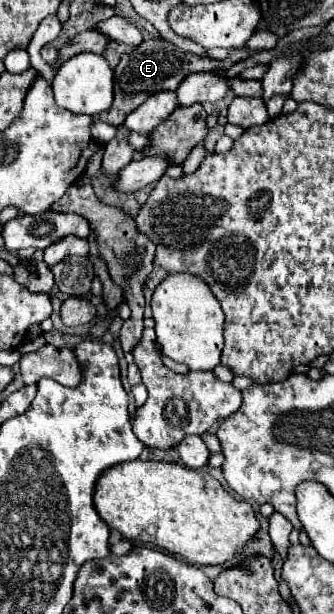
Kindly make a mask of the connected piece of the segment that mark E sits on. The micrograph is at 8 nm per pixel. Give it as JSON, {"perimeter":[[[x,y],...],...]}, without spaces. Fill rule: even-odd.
{"perimeter":[[[163,38],[145,40],[137,48],[133,48],[129,54],[121,56],[119,66],[115,68],[115,100],[113,100],[109,110],[99,114],[99,120],[107,122],[107,124],[113,124],[113,126],[121,126],[123,120],[127,118],[127,114],[131,114],[137,106],[141,106],[151,94],[161,92],[161,90],[175,90],[175,86],[179,86],[179,82],[187,74],[197,72],[197,70],[199,72],[211,72],[217,66],[231,68],[235,62],[245,60],[249,56],[253,56],[253,54],[247,52],[245,48],[239,48],[239,50],[231,50],[229,58],[225,62],[221,62],[221,60],[211,60],[211,58],[201,58],[201,56],[195,56],[195,54],[187,54],[187,52],[179,50],[177,46],[165,42]]]}

